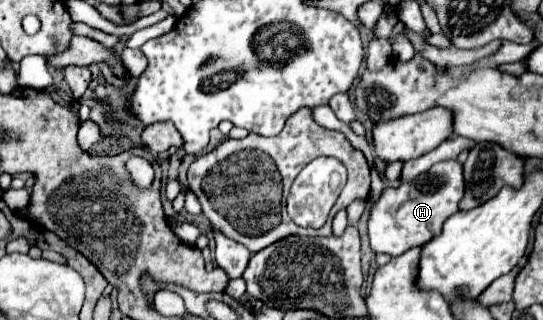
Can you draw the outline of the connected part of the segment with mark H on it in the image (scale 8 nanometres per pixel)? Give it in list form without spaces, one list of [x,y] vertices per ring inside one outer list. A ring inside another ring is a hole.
[[[446,159],[422,173],[422,183],[402,183],[398,189],[384,189],[380,201],[368,219],[368,237],[374,253],[388,253],[392,257],[402,255],[410,247],[424,245],[430,237],[436,237],[446,217],[458,211],[458,203],[464,197],[464,173],[458,159]]]

